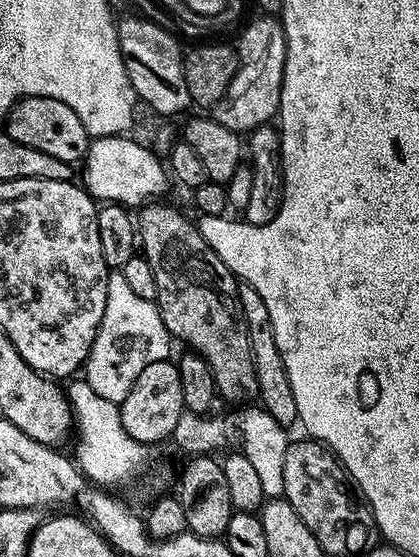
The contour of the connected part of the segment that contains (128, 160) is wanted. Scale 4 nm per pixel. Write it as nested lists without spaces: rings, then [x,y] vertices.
[[[131,135],[94,138],[81,162],[82,188],[86,189],[87,194],[96,202],[124,207],[142,207],[162,198],[159,196],[167,189],[169,173],[164,162],[160,158],[159,162],[154,157],[156,154],[148,149],[141,142],[134,141]]]

